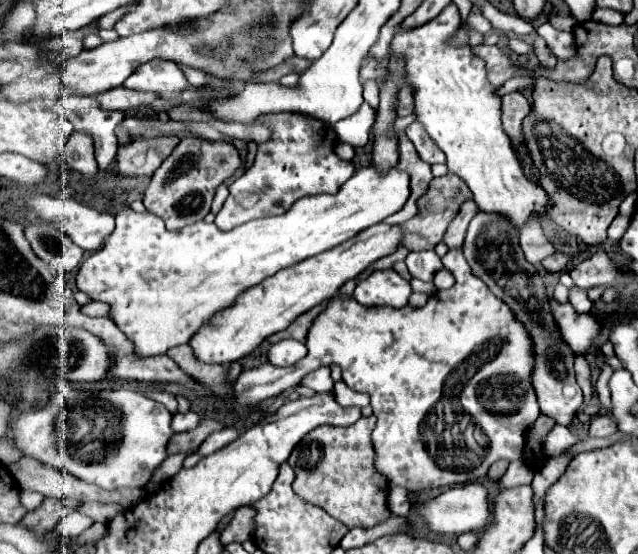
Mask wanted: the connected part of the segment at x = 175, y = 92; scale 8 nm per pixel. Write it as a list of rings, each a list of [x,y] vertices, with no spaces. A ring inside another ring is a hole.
[[[149,60],[125,80],[123,84],[129,90],[143,90],[143,92],[159,92],[165,98],[177,98],[183,102],[191,102],[195,98],[227,98],[235,94],[231,87],[217,87],[214,89],[193,88],[183,72],[173,64],[165,60]]]

